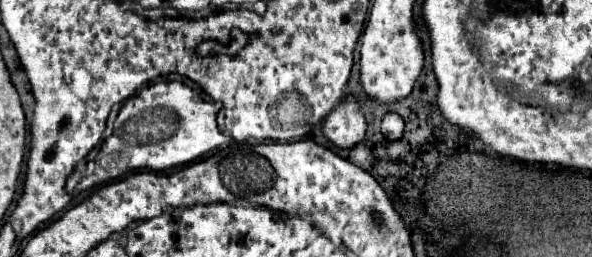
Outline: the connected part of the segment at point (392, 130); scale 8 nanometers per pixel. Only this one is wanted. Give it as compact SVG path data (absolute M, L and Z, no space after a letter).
M386 113L382 119L382 135L386 141L398 141L404 135L404 121L398 113Z

